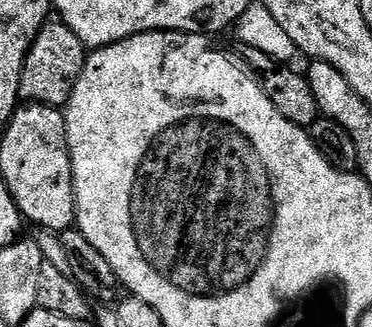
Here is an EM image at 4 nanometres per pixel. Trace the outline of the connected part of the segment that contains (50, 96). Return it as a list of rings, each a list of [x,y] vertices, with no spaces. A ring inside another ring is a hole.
[[[51,18],[40,30],[26,55],[24,70],[20,74],[20,97],[31,104],[47,104],[61,109],[70,100],[72,90],[86,65],[88,49],[61,19]]]

